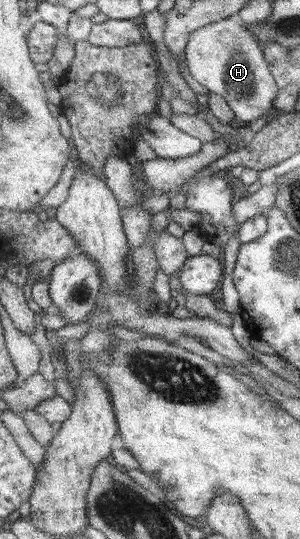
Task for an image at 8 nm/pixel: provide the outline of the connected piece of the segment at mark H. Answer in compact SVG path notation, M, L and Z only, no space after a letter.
M236 16L209 24L194 33L185 54L191 76L209 92L221 95L239 120L255 122L267 115L279 94L266 53L253 31Z

